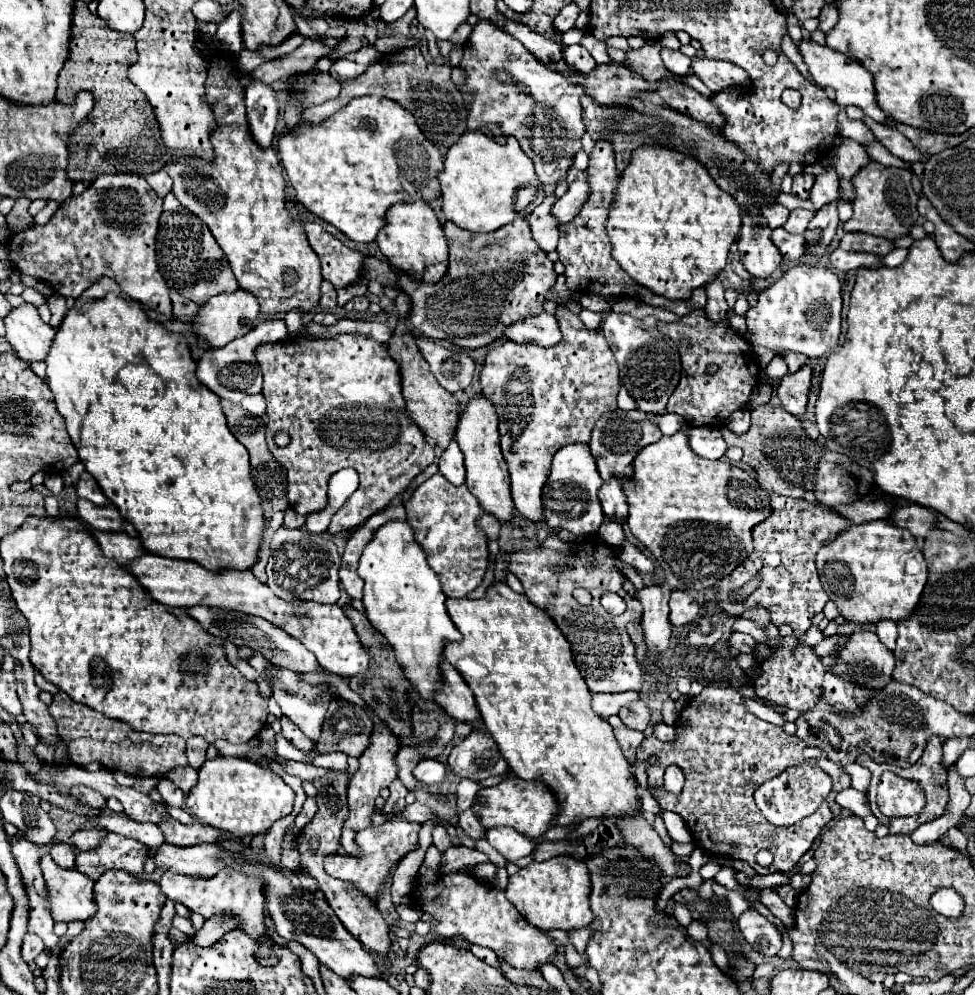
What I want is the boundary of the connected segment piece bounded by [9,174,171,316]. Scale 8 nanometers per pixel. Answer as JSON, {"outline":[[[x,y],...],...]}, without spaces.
{"outline":[[[101,174],[97,176],[79,196],[67,198],[55,216],[45,226],[31,226],[23,232],[17,232],[9,240],[11,262],[21,274],[41,276],[41,280],[49,282],[49,286],[65,296],[77,298],[85,288],[89,288],[97,278],[109,276],[113,278],[121,290],[137,300],[143,306],[153,308],[155,312],[171,316],[171,300],[169,286],[159,272],[157,254],[155,254],[155,236],[159,226],[159,216],[163,212],[163,198],[155,194],[155,190],[147,184],[147,180],[139,174]]]}

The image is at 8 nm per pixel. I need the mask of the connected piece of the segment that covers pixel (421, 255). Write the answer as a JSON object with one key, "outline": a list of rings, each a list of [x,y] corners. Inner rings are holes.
{"outline":[[[425,200],[397,202],[387,210],[385,222],[377,234],[377,244],[391,266],[425,282],[437,282],[447,270],[447,242],[433,208]]]}

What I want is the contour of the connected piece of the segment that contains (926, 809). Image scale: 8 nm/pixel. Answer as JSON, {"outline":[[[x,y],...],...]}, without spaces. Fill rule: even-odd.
{"outline":[[[933,738],[933,742],[929,742],[929,746],[925,748],[923,756],[921,756],[913,766],[909,766],[909,768],[901,768],[897,765],[873,762],[873,758],[866,754],[861,754],[865,755],[865,758],[859,758],[859,760],[857,760],[861,766],[865,766],[865,768],[869,768],[869,770],[873,772],[873,778],[871,778],[871,786],[869,786],[867,798],[869,798],[871,810],[873,810],[873,814],[879,818],[879,822],[881,822],[881,824],[891,824],[891,834],[911,834],[911,832],[915,832],[921,824],[931,822],[931,820],[935,820],[935,818],[939,818],[939,816],[943,814],[945,804],[947,804],[947,800],[949,800],[949,794],[947,794],[947,778],[945,778],[947,772],[945,772],[945,768],[941,766],[941,744],[943,744],[943,738]],[[885,771],[895,772],[895,774],[899,774],[901,778],[913,780],[913,782],[917,782],[917,784],[923,788],[923,792],[925,792],[925,806],[921,808],[919,814],[915,814],[915,820],[887,818],[883,812],[879,812],[879,806],[877,806],[877,802],[875,802],[875,792],[877,792],[879,778],[881,778],[881,774]]]}

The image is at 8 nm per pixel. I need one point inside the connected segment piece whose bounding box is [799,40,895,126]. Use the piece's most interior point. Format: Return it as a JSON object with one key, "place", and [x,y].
{"place":[852,83]}

